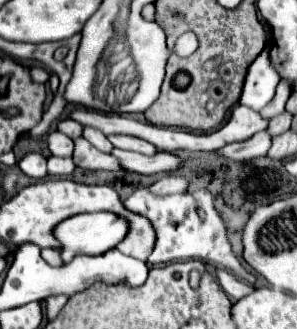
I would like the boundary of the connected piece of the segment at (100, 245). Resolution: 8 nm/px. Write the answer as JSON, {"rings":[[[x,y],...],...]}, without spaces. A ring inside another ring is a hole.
{"rings":[[[82,213],[54,227],[63,263],[76,255],[102,255],[114,249],[128,233],[128,223],[114,213]]]}

